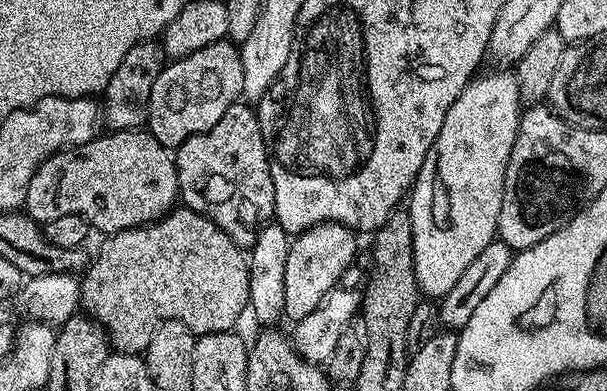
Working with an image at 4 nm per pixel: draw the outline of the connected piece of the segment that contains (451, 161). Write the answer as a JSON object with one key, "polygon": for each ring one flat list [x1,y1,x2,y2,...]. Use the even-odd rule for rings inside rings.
{"polygon":[[482,72,474,76,459,95,459,99,451,103,443,119,443,127,427,159,423,159,423,167,413,180,413,188,407,197,415,259,415,279,418,290,429,299,445,297,447,291,451,291,451,287,459,283,463,271,471,267,475,255,479,255,479,251,483,251,483,247,487,247,487,243,491,243,497,237,497,220,499,207,503,203,505,172,511,147,515,143,517,123,523,112,516,72,499,72,503,73]]}

